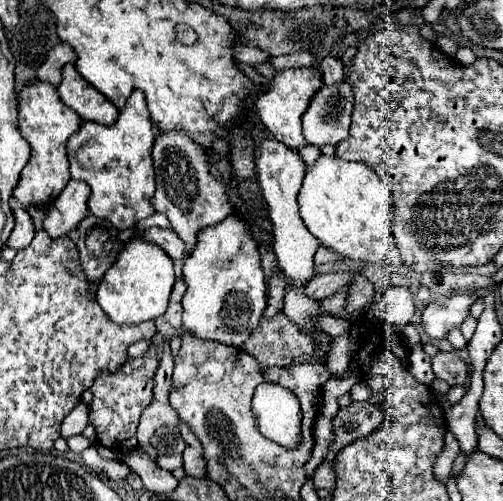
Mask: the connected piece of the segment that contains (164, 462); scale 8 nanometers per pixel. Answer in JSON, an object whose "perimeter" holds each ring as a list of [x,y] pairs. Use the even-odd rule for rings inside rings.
{"perimeter":[[[157,456],[157,466],[161,468],[161,470],[175,470],[175,468],[179,468],[183,462],[181,462],[181,456]]]}

